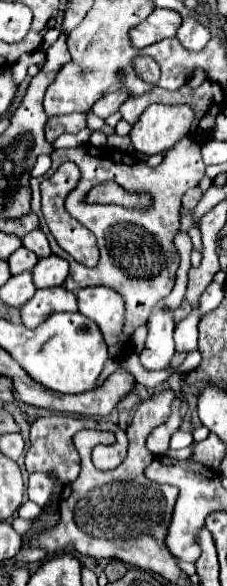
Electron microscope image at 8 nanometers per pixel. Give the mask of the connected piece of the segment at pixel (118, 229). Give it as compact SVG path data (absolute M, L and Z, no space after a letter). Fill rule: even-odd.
M192 136L182 138L176 146L172 146L166 152L166 156L158 168L150 168L146 162L140 162L138 158L130 156L128 152L114 150L108 146L94 148L90 144L84 144L78 148L54 150L50 154L50 158L52 158L50 172L56 172L56 168L66 160L74 162L80 168L80 184L76 184L76 188L68 194L65 207L72 218L76 218L82 226L86 226L88 230L94 232L94 236L98 240L98 248L100 248L100 262L94 268L88 268L88 266L76 264L76 260L72 260L64 250L60 250L60 246L54 242L54 237L48 230L42 214L40 193L42 178L32 178L30 180L32 210L36 212L37 216L40 216L40 230L46 234L52 254L58 254L70 262L70 274L64 282L64 286L70 292L78 292L78 290L82 290L82 286L110 286L124 296L124 300L128 304L128 314L132 314L132 316L126 316L126 324L124 324L124 344L128 346L132 332L148 320L148 316L156 308L156 304L162 298L166 298L174 286L176 268L178 268L180 258L178 258L178 252L176 252L172 240L180 226L180 214L178 214L180 200L182 200L184 192L188 188L196 186L204 176L200 144ZM106 180L114 180L114 182L122 184L126 190L152 192L154 206L146 212L134 212L134 210L126 210L122 206L106 206L106 204L88 206L88 204L84 204L82 196Z

